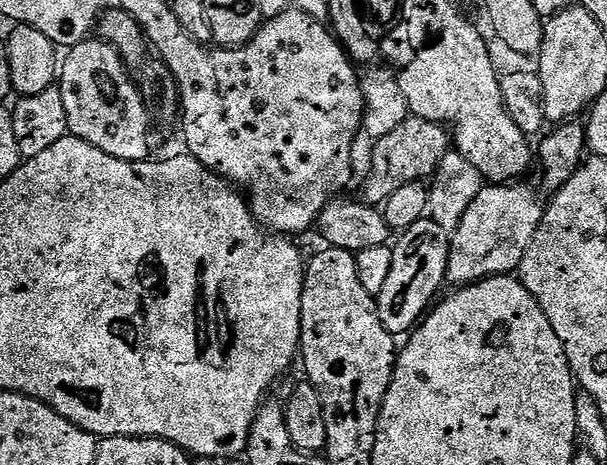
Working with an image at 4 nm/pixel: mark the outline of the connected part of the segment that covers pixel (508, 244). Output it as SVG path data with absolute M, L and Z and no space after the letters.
M561 123L556 126L554 133L546 132L540 138L539 145L539 165L541 161L541 185L544 191L537 185L521 185L525 183L489 183L475 195L473 202L467 207L463 215L462 222L456 230L451 233L449 243L449 262L445 272L446 282L450 286L460 287L463 285L474 285L477 281L482 281L488 277L503 277L512 274L520 267L523 255L527 252L527 247L531 244L531 239L535 236L536 228L539 227L540 220L543 219L547 206L547 194L552 195L557 189L563 188L583 162L583 154L586 152L585 126L581 123Z

